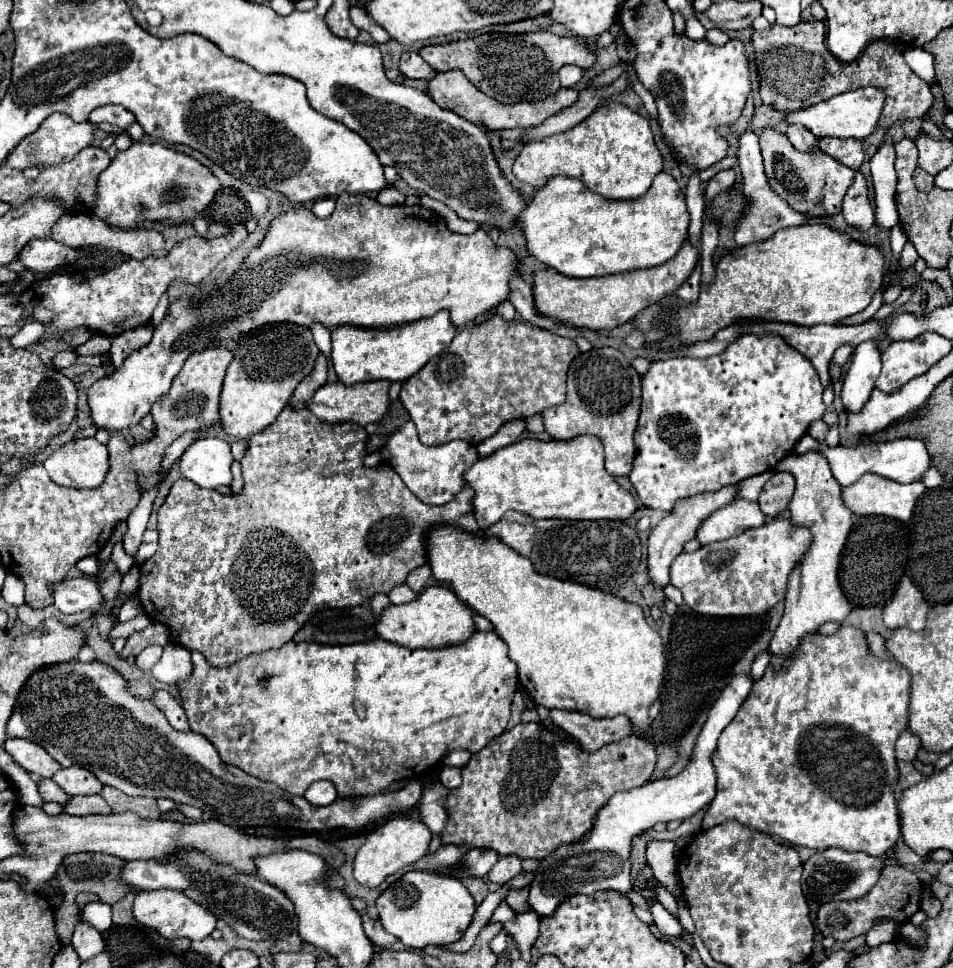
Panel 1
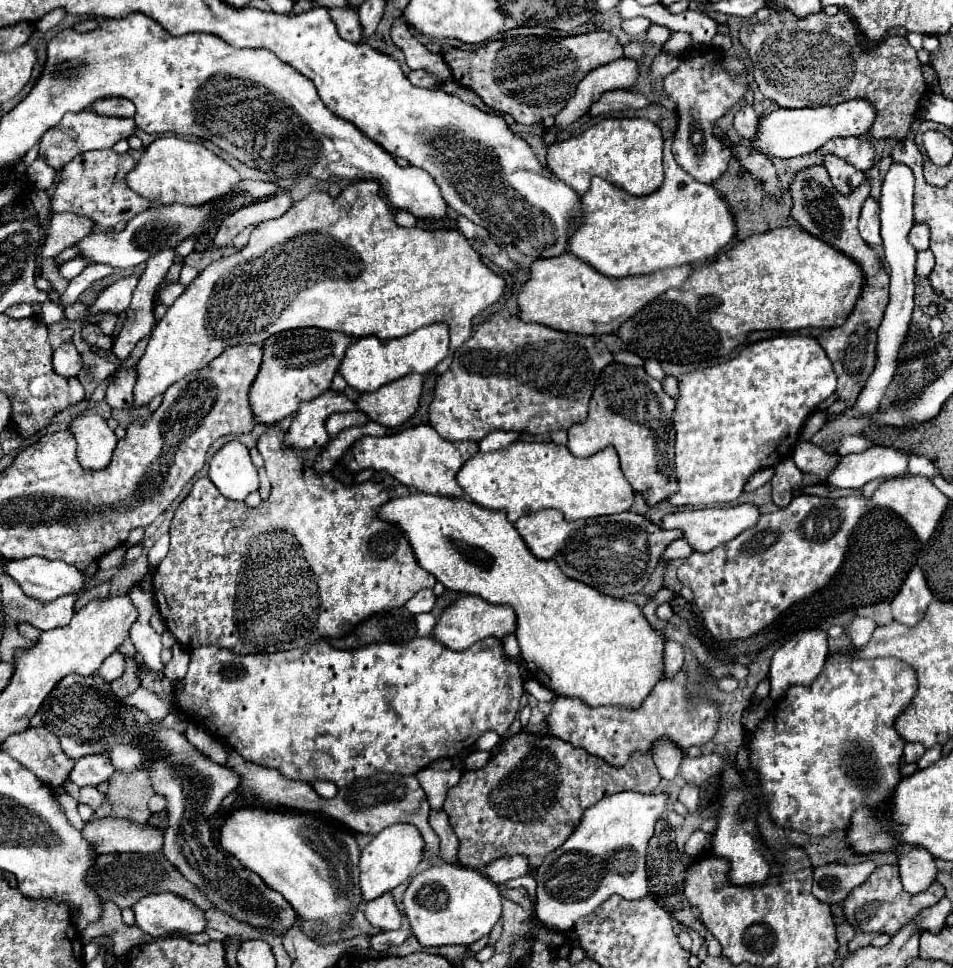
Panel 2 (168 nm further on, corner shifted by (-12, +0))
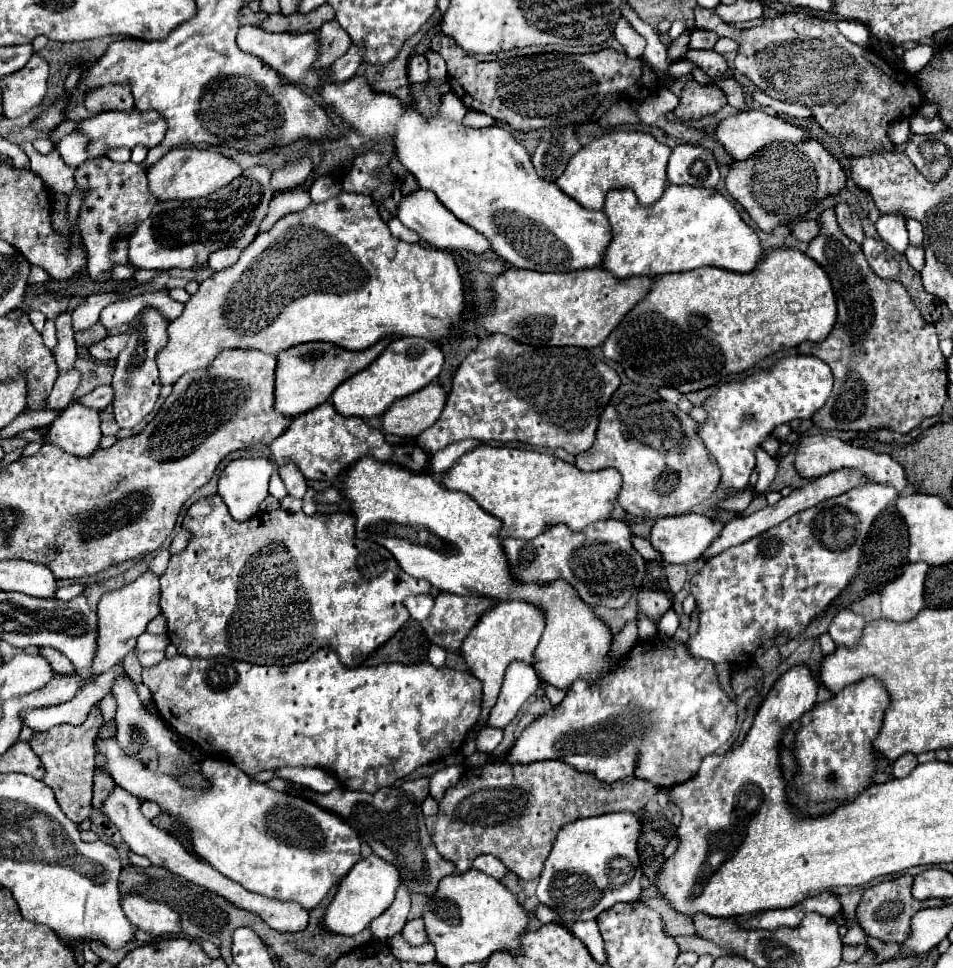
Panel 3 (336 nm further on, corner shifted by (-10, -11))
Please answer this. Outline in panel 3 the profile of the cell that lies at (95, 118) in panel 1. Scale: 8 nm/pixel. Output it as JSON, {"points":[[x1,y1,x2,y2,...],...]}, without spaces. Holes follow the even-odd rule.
{"points":[[128,84,102,86,96,90,90,90,86,94,84,104,90,112,106,112,106,110,130,112,134,110,134,98,132,98,132,90]]}

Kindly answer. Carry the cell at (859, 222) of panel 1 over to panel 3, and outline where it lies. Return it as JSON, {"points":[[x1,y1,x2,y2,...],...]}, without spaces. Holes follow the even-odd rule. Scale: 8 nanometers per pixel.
{"points":[[864,238,862,244,862,252,866,254,866,260,870,264,870,268,886,280,900,280,900,264,894,258,894,254,880,242,874,238]]}

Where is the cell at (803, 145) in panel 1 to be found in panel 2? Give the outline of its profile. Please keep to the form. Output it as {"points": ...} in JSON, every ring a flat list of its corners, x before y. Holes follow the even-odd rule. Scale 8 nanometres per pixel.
{"points":[[824,153,822,155,822,161,824,161,824,167,826,171,830,173,832,177,832,183,834,187,840,191,840,193,850,193,854,187,858,187,864,179,864,173,858,171,856,167,852,167,850,163,846,163,844,159,838,159,836,155,830,155,830,153]]}

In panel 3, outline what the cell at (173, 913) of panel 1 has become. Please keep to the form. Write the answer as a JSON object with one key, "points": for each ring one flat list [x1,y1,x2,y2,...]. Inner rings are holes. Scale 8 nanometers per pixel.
{"points":[[128,892,122,896,122,910,134,926,152,932,154,936,180,934,178,914,162,902,152,902]]}

